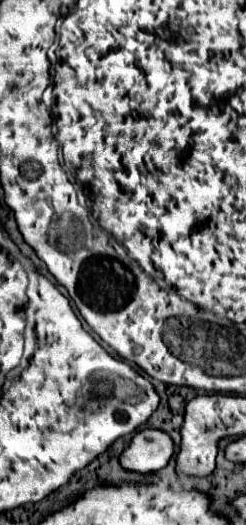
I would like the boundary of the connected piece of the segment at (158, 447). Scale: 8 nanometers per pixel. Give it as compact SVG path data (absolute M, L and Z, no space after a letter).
M144 429L138 431L130 445L120 455L120 465L126 471L152 475L164 469L172 457L172 439L164 431Z

